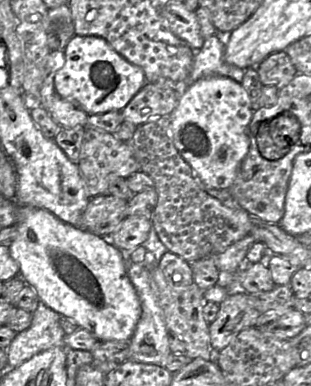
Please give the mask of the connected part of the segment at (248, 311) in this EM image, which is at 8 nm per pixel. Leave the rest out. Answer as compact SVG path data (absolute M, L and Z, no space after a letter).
M244 291L229 294L219 304L216 319L209 324L211 344L216 351L224 349L238 333L255 326L261 313L251 304Z

